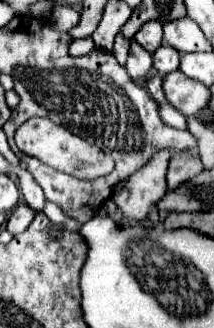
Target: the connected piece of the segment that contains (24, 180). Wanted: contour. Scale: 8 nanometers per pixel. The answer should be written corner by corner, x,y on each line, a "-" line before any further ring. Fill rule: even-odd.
17,167
17,177
19,177
19,191
21,191
23,199
27,201
27,205
35,211
41,211
43,203
45,203
45,195
43,195
39,183
35,183
33,175
21,167

